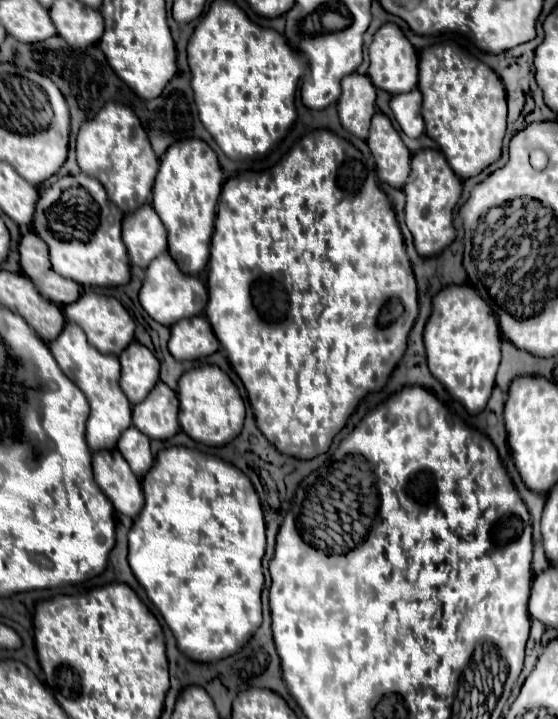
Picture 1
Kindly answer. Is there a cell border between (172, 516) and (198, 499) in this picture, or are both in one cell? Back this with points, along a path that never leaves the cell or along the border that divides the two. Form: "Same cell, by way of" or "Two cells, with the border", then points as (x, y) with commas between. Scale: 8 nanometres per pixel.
Same cell, by way of (183, 509)

